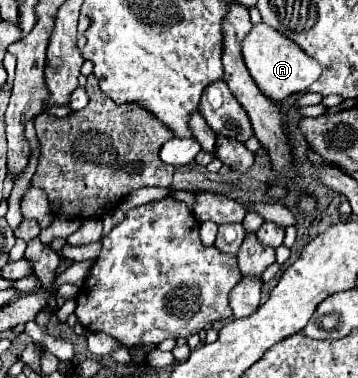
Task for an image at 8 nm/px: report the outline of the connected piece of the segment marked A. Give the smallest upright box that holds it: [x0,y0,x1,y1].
[243,22,321,102]

